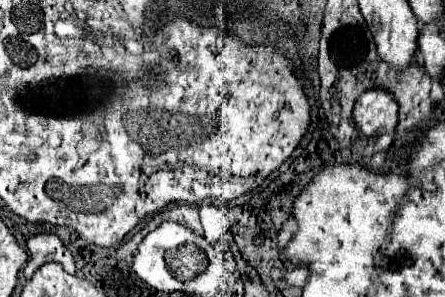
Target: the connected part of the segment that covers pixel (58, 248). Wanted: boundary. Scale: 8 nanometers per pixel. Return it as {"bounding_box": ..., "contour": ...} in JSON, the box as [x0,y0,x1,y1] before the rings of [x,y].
{"bounding_box":[24,234,76,278],"contour":[[[36,234],[34,238],[28,240],[26,246],[28,246],[28,262],[24,266],[26,278],[30,278],[46,262],[58,262],[58,264],[64,266],[66,272],[70,272],[70,274],[76,272],[74,258],[72,258],[70,250],[64,246],[64,242],[60,240],[60,236],[56,236],[56,234]]]}

